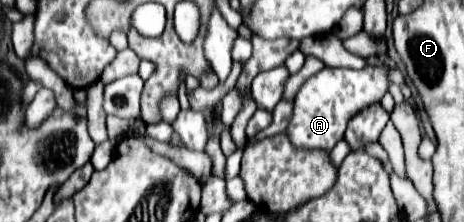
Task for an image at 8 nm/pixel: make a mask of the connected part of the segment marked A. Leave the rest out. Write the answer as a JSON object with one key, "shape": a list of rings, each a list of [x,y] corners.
{"shape":[[[365,65],[363,69],[323,69],[303,83],[295,97],[295,111],[289,121],[287,133],[293,145],[303,149],[331,151],[347,129],[349,119],[365,105],[381,101],[389,85],[405,85],[405,77],[391,65]]]}

